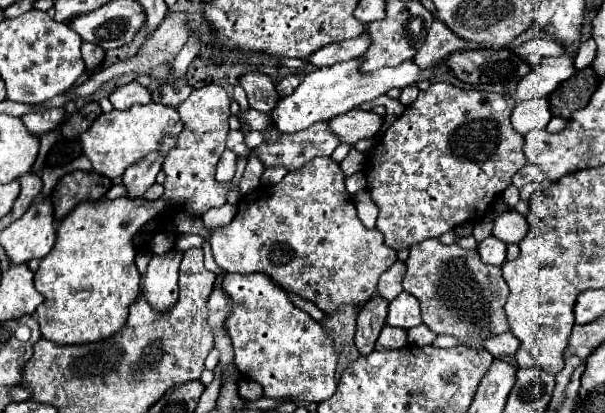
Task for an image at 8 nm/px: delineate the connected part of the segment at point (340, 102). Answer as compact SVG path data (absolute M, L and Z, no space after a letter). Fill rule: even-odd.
M353 59L353 61L335 63L331 67L321 67L321 69L315 69L313 73L307 73L305 81L301 81L291 95L279 99L277 107L271 111L271 119L277 131L297 133L301 129L307 129L313 123L329 121L333 115L347 113L349 109L359 107L365 101L373 101L375 97L385 95L393 87L403 89L407 85L433 77L433 69L421 71L413 61L405 61L397 67L383 67L375 73L361 73L359 65L361 65L361 59Z

